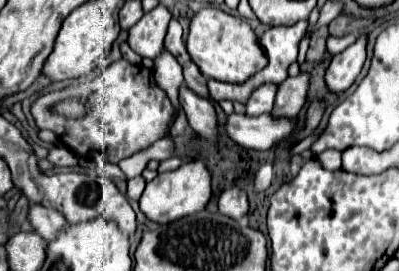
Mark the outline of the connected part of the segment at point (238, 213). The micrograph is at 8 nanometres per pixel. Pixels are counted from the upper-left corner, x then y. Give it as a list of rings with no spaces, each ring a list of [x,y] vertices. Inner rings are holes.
[[[231,187],[225,189],[219,195],[219,211],[231,219],[243,219],[249,211],[249,201],[247,201],[247,193],[239,187]]]

